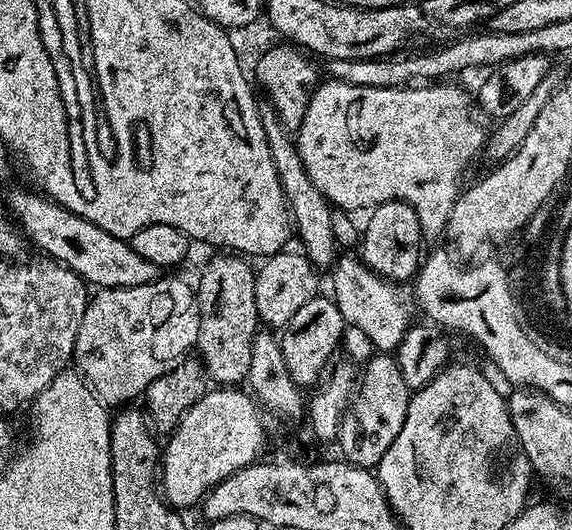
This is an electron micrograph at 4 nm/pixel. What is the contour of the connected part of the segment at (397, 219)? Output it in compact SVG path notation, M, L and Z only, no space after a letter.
M385 202L373 207L369 211L368 217L370 219L367 220L366 227L364 224L360 230L360 257L362 263L391 284L399 284L398 282L406 281L406 283L409 283L417 275L419 265L424 258L424 249L422 250L424 235L416 212L410 207L408 202Z

